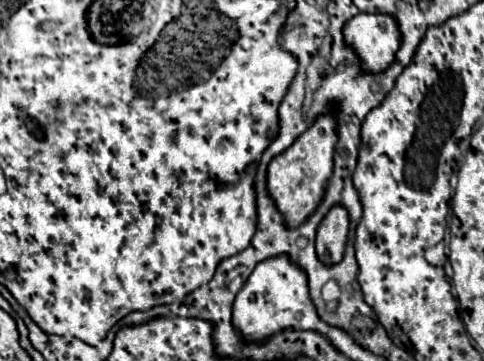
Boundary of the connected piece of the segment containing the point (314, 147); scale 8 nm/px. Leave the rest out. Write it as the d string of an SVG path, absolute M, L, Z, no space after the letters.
M336 112L318 116L316 122L296 142L278 154L268 166L268 192L282 212L286 226L300 226L318 206L324 196L326 182L334 168L334 146L336 146Z

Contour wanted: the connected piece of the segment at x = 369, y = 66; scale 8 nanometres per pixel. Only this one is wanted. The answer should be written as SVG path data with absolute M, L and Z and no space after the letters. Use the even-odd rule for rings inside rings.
M362 12L344 26L344 38L362 60L368 72L384 72L400 48L400 24L384 12Z

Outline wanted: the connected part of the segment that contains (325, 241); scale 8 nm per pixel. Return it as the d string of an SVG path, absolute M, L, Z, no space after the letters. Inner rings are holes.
M340 204L332 206L318 226L316 252L324 264L336 264L342 260L346 238L348 238L348 210Z

